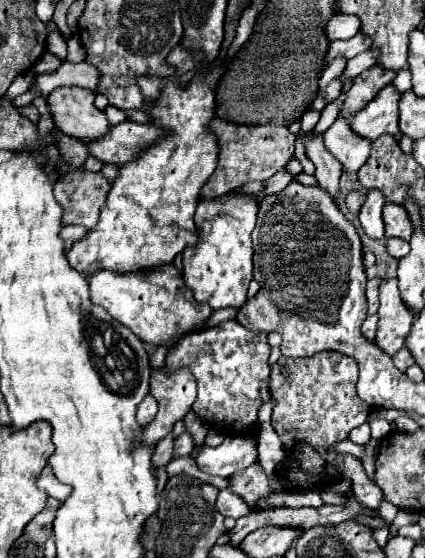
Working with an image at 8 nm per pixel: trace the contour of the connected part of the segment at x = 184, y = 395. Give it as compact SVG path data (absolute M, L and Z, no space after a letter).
M159 369L151 375L151 395L159 403L159 413L153 423L143 429L143 441L147 445L161 441L173 431L173 425L189 413L197 397L197 383L189 369L177 369L177 373Z

